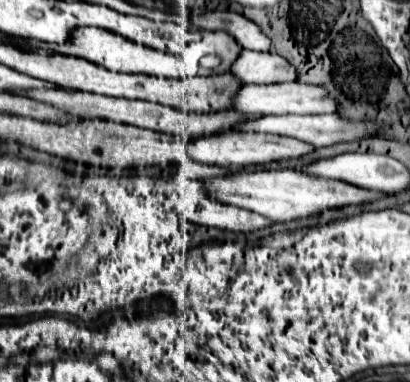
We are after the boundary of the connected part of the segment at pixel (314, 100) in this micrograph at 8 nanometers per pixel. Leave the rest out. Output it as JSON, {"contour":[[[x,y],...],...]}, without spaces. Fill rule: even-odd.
{"contour":[[[289,82],[289,84],[245,84],[237,98],[235,108],[241,112],[261,112],[261,114],[327,114],[337,112],[339,102],[335,98],[329,98],[327,90],[323,86],[315,84],[301,84],[301,82]]]}

